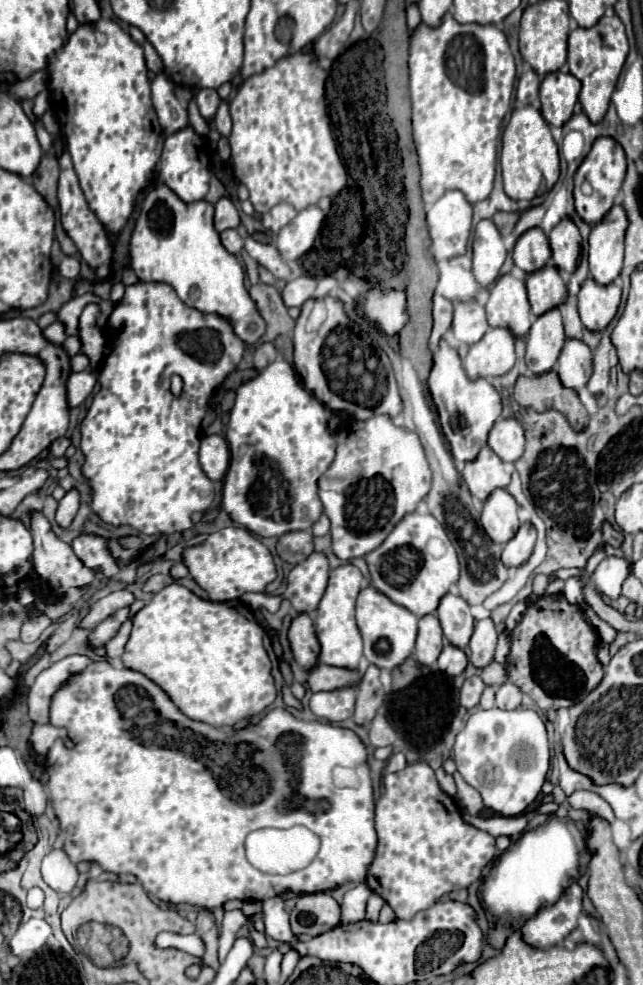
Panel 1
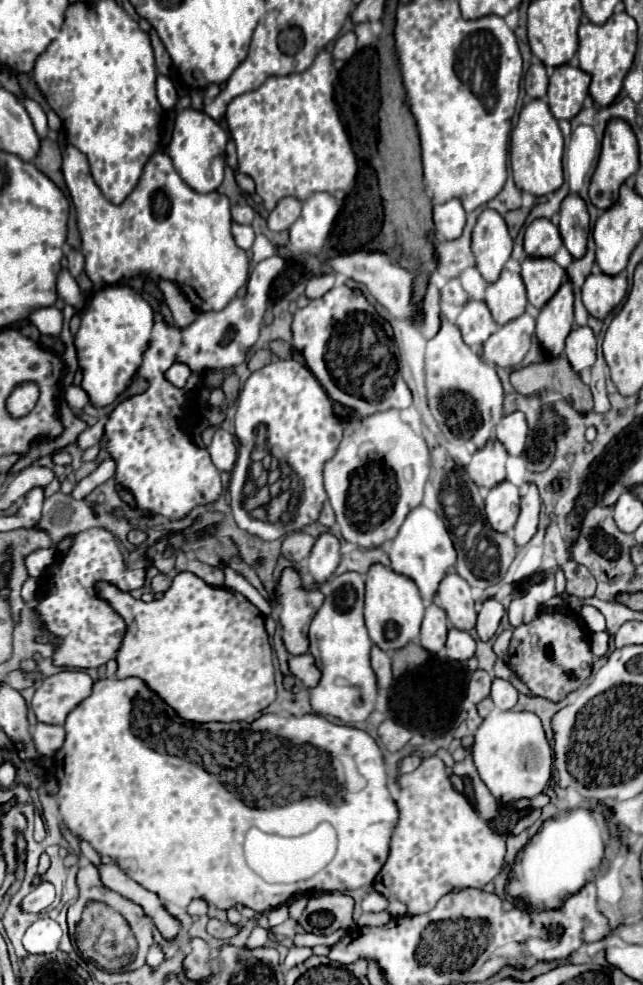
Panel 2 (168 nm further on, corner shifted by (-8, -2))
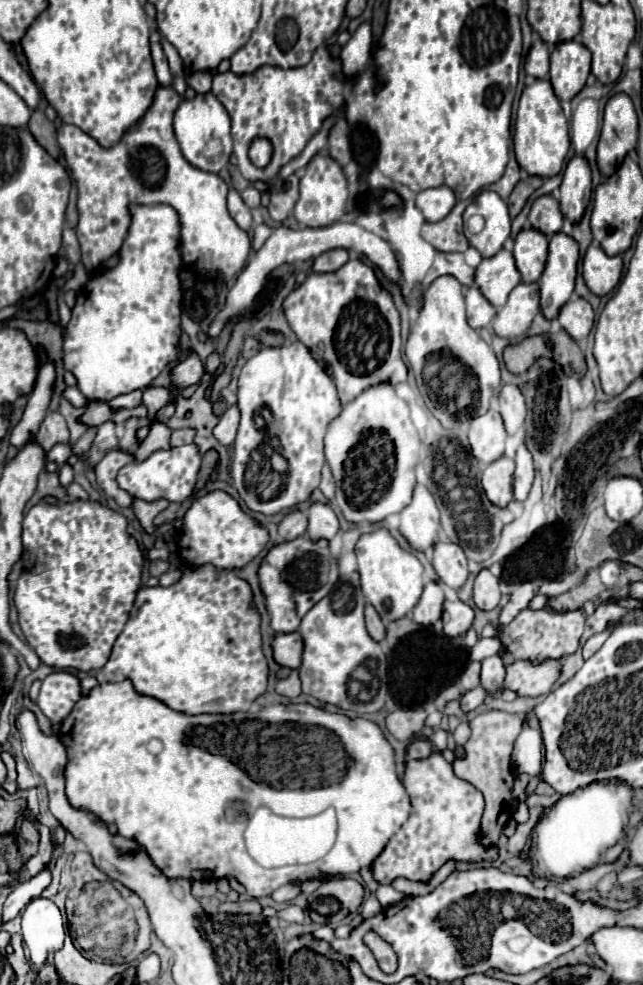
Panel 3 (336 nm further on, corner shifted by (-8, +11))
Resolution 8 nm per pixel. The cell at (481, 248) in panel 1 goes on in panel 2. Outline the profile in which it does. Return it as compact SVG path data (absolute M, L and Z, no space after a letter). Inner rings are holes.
M489 208L483 210L473 228L471 248L481 276L493 284L505 268L505 262L511 258L513 250L513 240L501 214L491 212Z

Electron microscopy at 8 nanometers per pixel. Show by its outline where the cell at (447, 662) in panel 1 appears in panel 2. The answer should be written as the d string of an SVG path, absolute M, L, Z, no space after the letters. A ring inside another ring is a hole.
M451 628L449 636L447 636L445 650L447 650L449 660L467 662L469 658L475 656L475 640L471 638L469 632L459 632L459 630Z

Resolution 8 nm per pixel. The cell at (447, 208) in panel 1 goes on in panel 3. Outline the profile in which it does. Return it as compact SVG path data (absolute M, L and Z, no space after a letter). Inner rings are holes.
M433 187L433 189L421 191L415 199L415 205L419 207L425 221L429 223L437 223L443 217L447 217L447 213L455 203L457 203L455 193L449 187Z

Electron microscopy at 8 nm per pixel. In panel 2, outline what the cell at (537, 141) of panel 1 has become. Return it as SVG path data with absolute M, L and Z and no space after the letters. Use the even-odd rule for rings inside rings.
M531 100L519 114L519 122L511 132L511 168L515 168L515 186L533 196L545 196L563 184L563 134L549 106L543 100Z

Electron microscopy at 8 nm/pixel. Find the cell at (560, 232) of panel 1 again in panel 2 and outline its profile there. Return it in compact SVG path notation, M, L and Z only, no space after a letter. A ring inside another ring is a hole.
M567 196L561 204L559 212L559 232L569 254L579 260L587 252L587 236L589 236L589 212L585 202L579 196Z

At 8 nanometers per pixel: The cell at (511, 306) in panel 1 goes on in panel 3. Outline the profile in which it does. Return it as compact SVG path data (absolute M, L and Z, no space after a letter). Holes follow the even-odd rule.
M501 249L493 257L481 259L475 269L475 285L481 289L481 293L493 307L503 307L503 303L507 303L509 293L519 283L521 279L515 267L513 253L507 249Z

